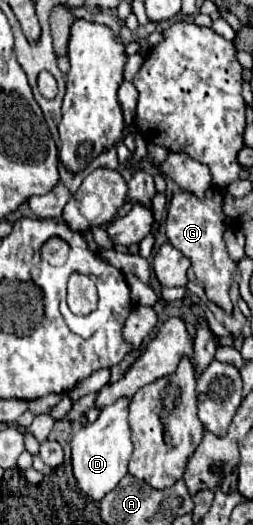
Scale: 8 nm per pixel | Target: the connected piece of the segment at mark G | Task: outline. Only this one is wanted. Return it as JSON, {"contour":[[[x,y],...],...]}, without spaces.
{"contour":[[[188,191],[176,193],[168,205],[166,215],[166,237],[170,245],[174,245],[188,261],[188,279],[196,281],[204,287],[206,297],[222,307],[226,313],[232,313],[232,303],[228,297],[228,287],[232,283],[232,275],[236,271],[234,261],[228,257],[226,243],[224,243],[224,231],[232,227],[232,221],[222,211],[222,193],[220,191],[208,191],[208,195],[200,201]]]}

